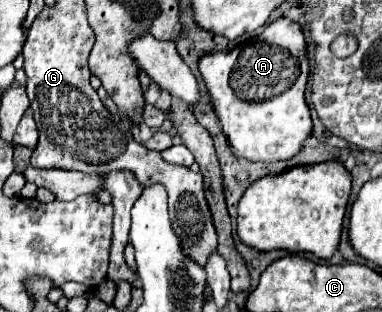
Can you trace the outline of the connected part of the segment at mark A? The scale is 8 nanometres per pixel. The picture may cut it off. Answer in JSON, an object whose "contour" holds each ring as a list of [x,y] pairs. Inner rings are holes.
{"contour":[[[277,18],[259,36],[237,44],[229,52],[213,52],[199,60],[199,72],[209,88],[211,104],[221,120],[235,156],[249,162],[277,162],[293,158],[313,132],[311,112],[305,102],[305,88],[309,80],[309,54],[303,30],[289,18]]]}

